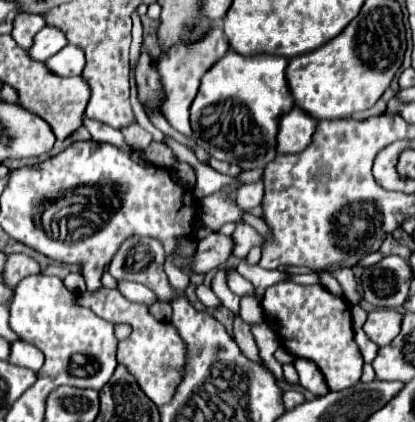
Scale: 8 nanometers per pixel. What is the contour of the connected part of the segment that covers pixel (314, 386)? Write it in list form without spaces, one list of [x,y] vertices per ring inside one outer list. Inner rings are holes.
[[[295,359],[295,369],[299,373],[299,385],[307,391],[311,391],[313,395],[321,397],[325,393],[329,393],[329,387],[323,379],[323,373],[319,371],[319,367],[313,361],[307,359]]]

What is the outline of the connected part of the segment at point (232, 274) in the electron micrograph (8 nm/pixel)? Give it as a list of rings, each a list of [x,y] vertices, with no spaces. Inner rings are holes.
[[[229,267],[227,269],[227,285],[229,285],[229,289],[235,293],[235,295],[255,295],[255,287],[247,281],[247,279],[243,279],[239,273],[237,273],[237,269],[233,269],[233,267]]]

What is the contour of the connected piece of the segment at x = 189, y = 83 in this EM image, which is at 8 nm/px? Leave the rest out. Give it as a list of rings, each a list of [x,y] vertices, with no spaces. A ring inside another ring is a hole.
[[[213,27],[205,39],[191,43],[191,45],[177,45],[173,49],[169,49],[165,55],[161,55],[157,59],[157,69],[165,87],[165,103],[163,103],[163,113],[165,119],[171,123],[171,127],[175,131],[179,131],[185,137],[193,137],[193,129],[189,123],[189,107],[199,91],[199,83],[201,83],[201,75],[213,67],[213,63],[217,63],[225,53],[229,51],[229,41],[223,33],[221,27]]]

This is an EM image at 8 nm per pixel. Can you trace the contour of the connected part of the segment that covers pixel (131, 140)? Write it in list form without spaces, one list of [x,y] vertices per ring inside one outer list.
[[[131,125],[129,129],[123,131],[123,135],[131,147],[147,147],[151,143],[151,135],[139,125]]]

